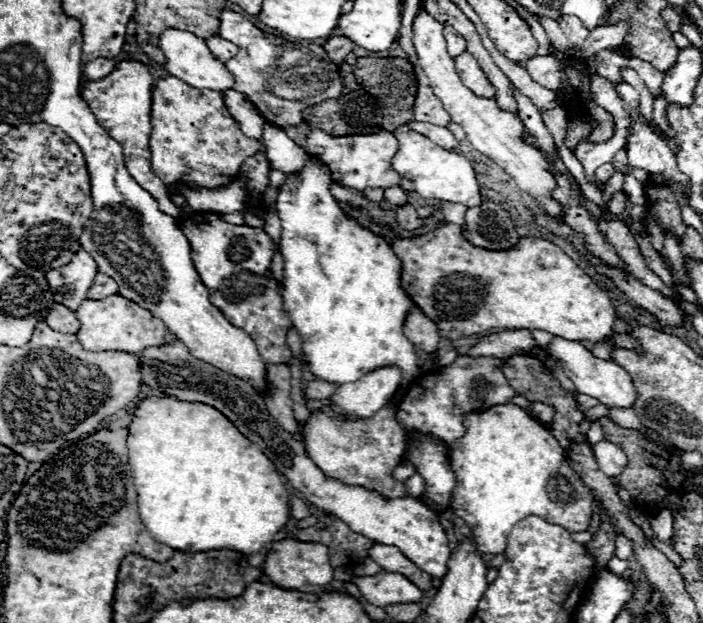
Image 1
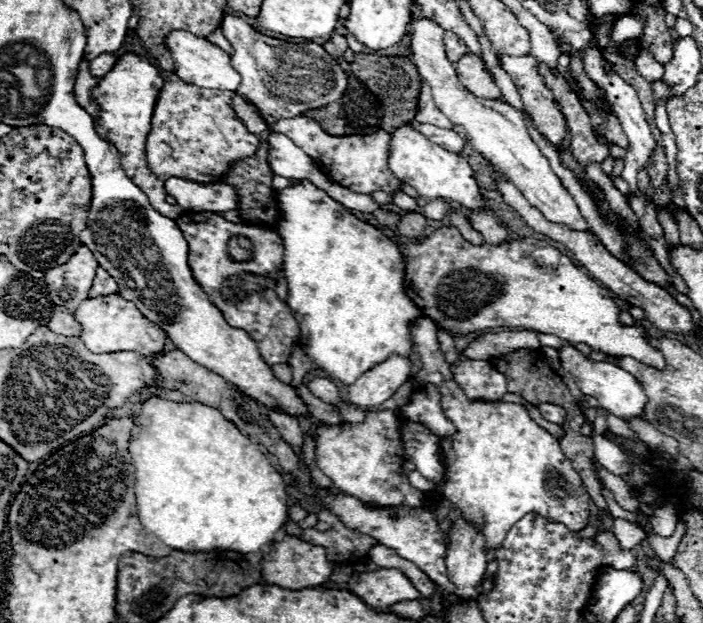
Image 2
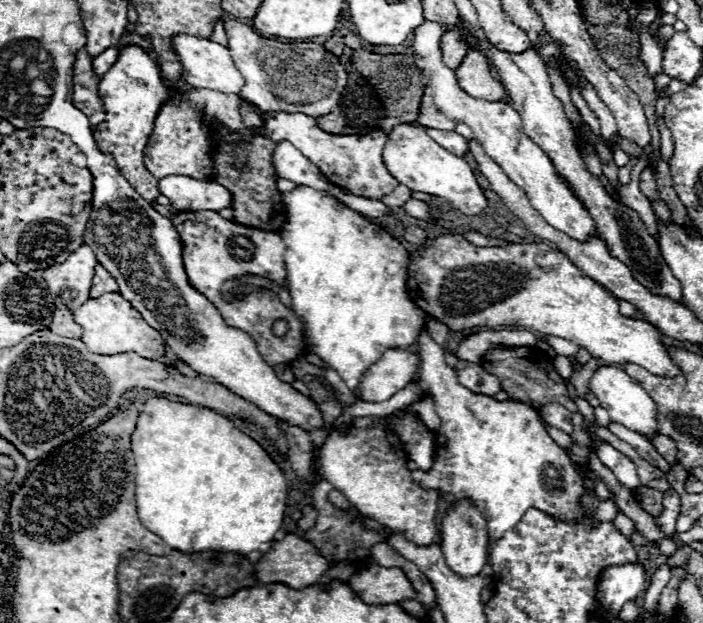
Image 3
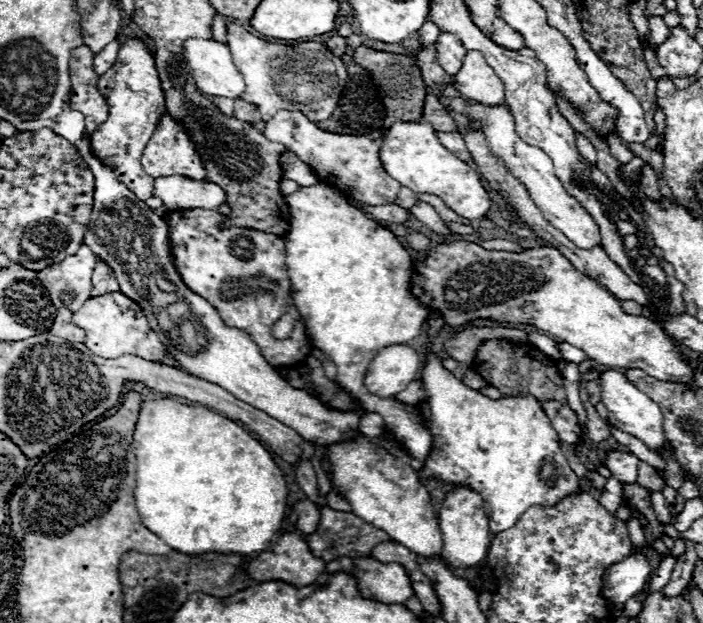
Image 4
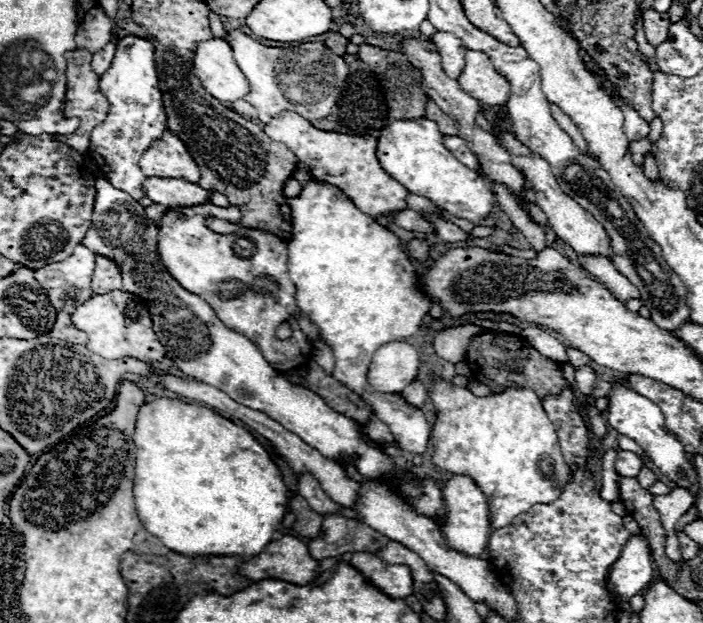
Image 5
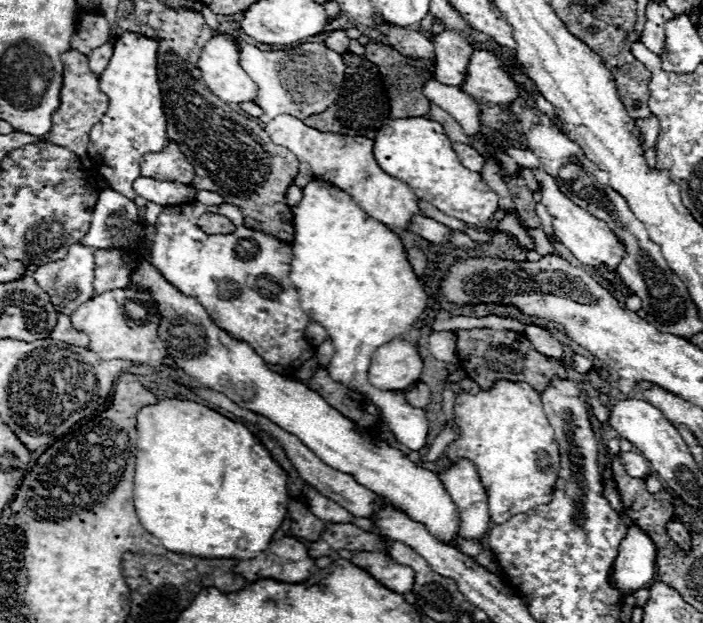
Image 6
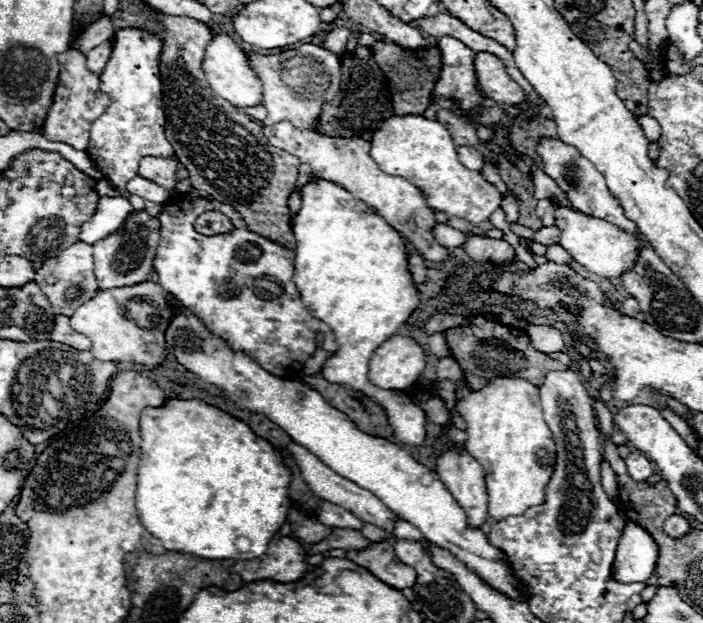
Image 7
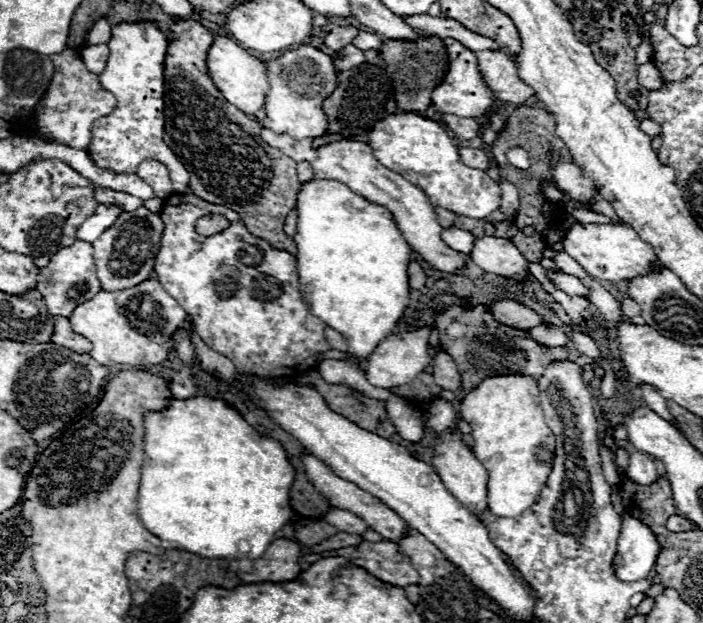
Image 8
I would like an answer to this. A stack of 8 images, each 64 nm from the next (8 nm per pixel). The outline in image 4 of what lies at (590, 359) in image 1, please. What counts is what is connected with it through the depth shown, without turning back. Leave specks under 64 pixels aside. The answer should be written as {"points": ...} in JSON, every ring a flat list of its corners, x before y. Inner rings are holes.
{"points":[[608,370,608,372,600,374,600,380,602,380,602,402,608,408,608,424,640,438,652,452,662,454,662,448,666,444,666,436,664,436,664,426,662,426,664,416,658,408,658,404,652,402,646,394,642,394,636,386,632,386,626,380,626,376,616,370]]}

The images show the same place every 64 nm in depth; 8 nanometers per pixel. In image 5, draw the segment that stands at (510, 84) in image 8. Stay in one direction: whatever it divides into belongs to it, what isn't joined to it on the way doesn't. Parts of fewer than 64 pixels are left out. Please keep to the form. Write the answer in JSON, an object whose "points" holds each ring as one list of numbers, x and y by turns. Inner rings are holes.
{"points":[[468,50,466,66,458,84,480,104,500,106,510,98,508,80,492,66,492,60,478,50]]}

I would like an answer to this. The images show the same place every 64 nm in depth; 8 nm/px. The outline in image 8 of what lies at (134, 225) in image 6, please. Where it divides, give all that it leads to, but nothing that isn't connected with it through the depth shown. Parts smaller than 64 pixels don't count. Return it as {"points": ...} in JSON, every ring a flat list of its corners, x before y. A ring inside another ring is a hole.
{"points":[[100,204,96,208,96,212,80,224,80,228,76,232,76,238,86,240,86,242,94,242,118,218,118,214,120,214,120,208,116,208,116,206,108,208,108,206]]}

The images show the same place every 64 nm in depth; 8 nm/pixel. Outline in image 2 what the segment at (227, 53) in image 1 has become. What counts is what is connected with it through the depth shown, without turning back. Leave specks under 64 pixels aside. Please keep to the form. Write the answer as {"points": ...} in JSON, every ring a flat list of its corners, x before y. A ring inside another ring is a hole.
{"points":[[216,28,216,30,208,36,208,40,210,40,212,44,216,44,216,46,222,46,222,50,226,50,228,54,232,54,232,46,230,46,230,42,224,38,224,34,222,34,220,28]]}

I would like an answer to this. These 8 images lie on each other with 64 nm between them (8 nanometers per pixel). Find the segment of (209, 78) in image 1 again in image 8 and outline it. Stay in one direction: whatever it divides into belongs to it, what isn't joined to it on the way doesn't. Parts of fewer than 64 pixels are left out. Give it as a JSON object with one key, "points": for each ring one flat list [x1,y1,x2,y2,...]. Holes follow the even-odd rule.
{"points":[[226,36,214,38,214,44,208,50,208,74,216,82,216,88,224,94,224,98,244,114,256,114,260,108,264,108,266,94,270,88,266,64,260,58,246,52,234,40]]}

